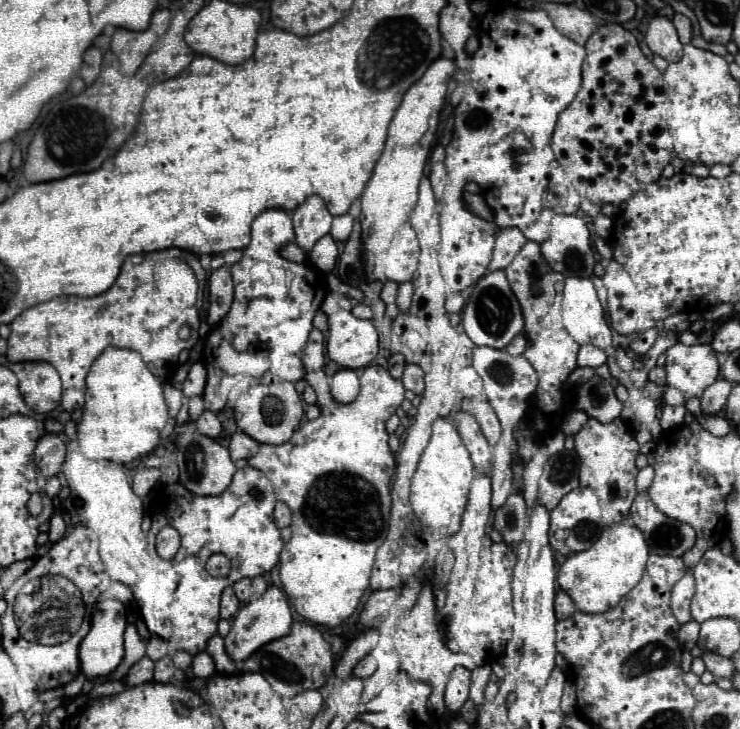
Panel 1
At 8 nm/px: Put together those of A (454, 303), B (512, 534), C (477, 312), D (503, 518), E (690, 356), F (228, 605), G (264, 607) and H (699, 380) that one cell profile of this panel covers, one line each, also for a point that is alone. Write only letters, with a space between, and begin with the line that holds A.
A
B D
C
E H
F
G

